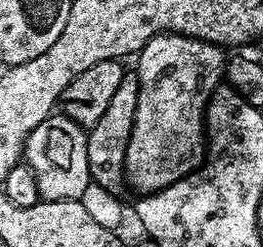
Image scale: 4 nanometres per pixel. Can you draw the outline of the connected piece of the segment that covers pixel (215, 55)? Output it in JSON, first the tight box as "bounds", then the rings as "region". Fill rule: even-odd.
{"bounds":[123,33,225,194],"region":[[[180,33],[157,34],[137,55],[139,70],[139,94],[137,111],[131,124],[131,138],[127,144],[127,158],[123,160],[125,181],[136,189],[136,194],[156,193],[159,189],[177,183],[183,177],[195,172],[205,160],[205,122],[207,104],[213,91],[224,80],[225,56],[220,46],[202,41],[196,37],[186,37]]]}

